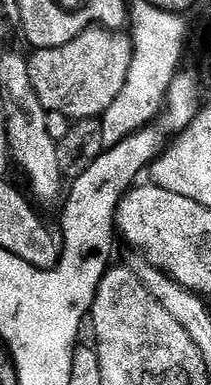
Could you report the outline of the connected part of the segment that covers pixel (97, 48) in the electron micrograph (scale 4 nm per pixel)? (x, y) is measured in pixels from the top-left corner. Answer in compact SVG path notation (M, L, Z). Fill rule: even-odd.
M101 25L89 27L80 37L68 41L68 45L35 50L34 56L29 56L32 89L46 112L64 113L72 121L98 119L124 87L133 52L129 34Z

